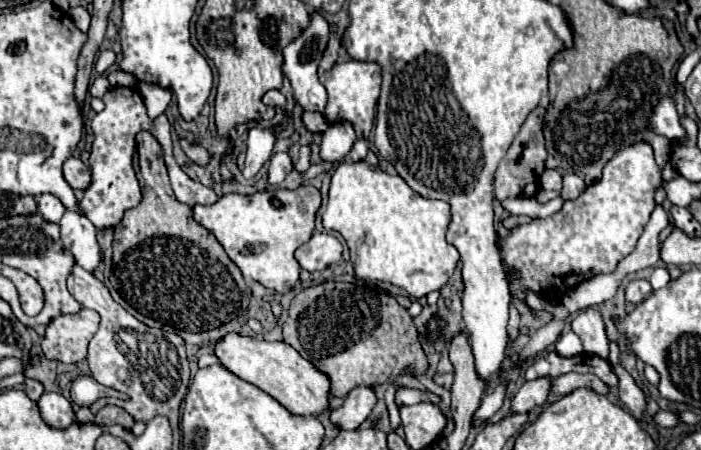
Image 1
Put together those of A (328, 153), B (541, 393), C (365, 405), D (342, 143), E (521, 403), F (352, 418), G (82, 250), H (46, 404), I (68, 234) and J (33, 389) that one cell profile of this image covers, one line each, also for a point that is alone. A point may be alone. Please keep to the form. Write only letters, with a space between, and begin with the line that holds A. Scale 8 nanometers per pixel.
A D
B E
C F
G I
H
J

